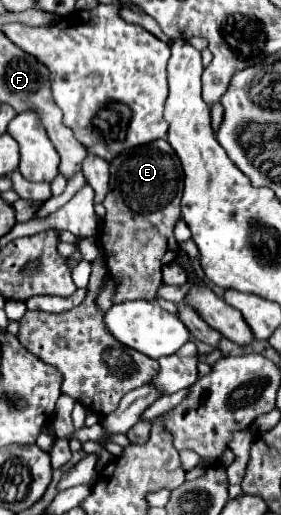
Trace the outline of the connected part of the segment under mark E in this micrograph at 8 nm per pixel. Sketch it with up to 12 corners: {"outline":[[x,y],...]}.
{"outline":[[166,139],[110,161],[100,243],[112,303],[154,299],[180,247]]}

